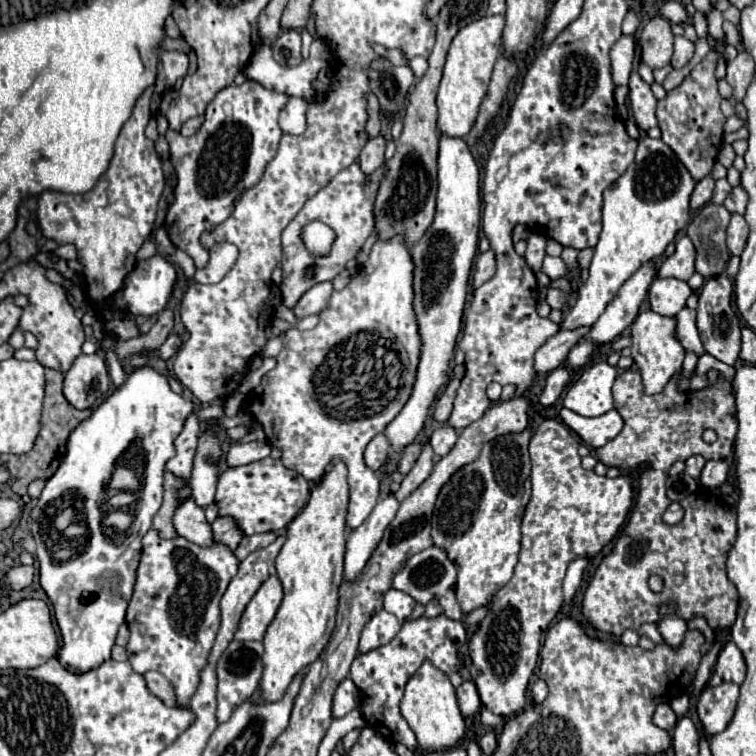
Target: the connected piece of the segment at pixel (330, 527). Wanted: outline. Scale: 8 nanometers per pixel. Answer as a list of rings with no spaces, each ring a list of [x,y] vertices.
[[[336,460],[322,480],[312,488],[304,510],[286,526],[286,542],[276,558],[276,572],[284,586],[284,600],[264,636],[262,696],[276,702],[284,696],[292,678],[312,664],[334,630],[340,584],[344,580],[346,518],[348,514],[348,470]]]

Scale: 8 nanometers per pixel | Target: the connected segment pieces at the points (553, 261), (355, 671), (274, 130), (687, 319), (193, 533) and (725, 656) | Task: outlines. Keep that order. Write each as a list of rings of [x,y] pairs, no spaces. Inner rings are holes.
[[[546,256],[546,258],[544,258],[544,266],[542,266],[542,270],[544,270],[552,280],[556,280],[556,278],[566,278],[566,266],[564,266],[562,258]]]
[[[444,614],[438,618],[418,618],[402,624],[402,630],[392,638],[392,642],[358,656],[352,662],[350,676],[362,692],[364,718],[370,728],[382,734],[390,742],[402,742],[412,752],[416,750],[416,738],[408,722],[400,714],[400,700],[404,696],[404,686],[408,678],[422,666],[424,660],[430,660],[442,672],[454,672],[458,664],[458,648],[466,642],[466,630],[462,622],[450,620]]]
[[[246,80],[242,86],[230,84],[216,94],[206,108],[204,124],[194,136],[186,138],[174,130],[166,132],[178,184],[164,224],[172,244],[192,256],[196,268],[208,262],[208,250],[202,248],[200,234],[222,224],[232,214],[238,198],[262,178],[268,162],[276,156],[284,134],[278,126],[278,116],[286,102],[286,94]]]
[[[686,306],[674,318],[676,318],[676,338],[680,340],[682,348],[686,352],[694,352],[700,358],[700,354],[704,354],[704,348],[696,330],[696,312]]]
[[[186,500],[176,508],[174,514],[174,528],[180,536],[186,540],[198,544],[198,546],[212,546],[214,536],[212,536],[212,526],[206,522],[204,510],[194,504],[194,500]]]
[[[728,642],[720,650],[714,670],[724,682],[736,682],[736,684],[744,682],[744,678],[746,678],[746,662],[744,662],[744,656],[742,656],[742,652],[738,650],[738,646],[734,642]]]

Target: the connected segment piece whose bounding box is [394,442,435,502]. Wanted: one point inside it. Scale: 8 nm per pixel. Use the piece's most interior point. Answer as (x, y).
(422, 468)

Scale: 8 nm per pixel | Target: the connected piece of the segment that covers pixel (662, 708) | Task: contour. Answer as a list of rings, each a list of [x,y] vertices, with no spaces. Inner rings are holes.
[[[660,704],[660,706],[656,708],[652,720],[654,720],[656,726],[660,726],[660,728],[664,728],[664,730],[668,730],[668,732],[672,732],[674,726],[676,726],[676,714],[674,714],[674,710],[672,710],[668,704]]]

